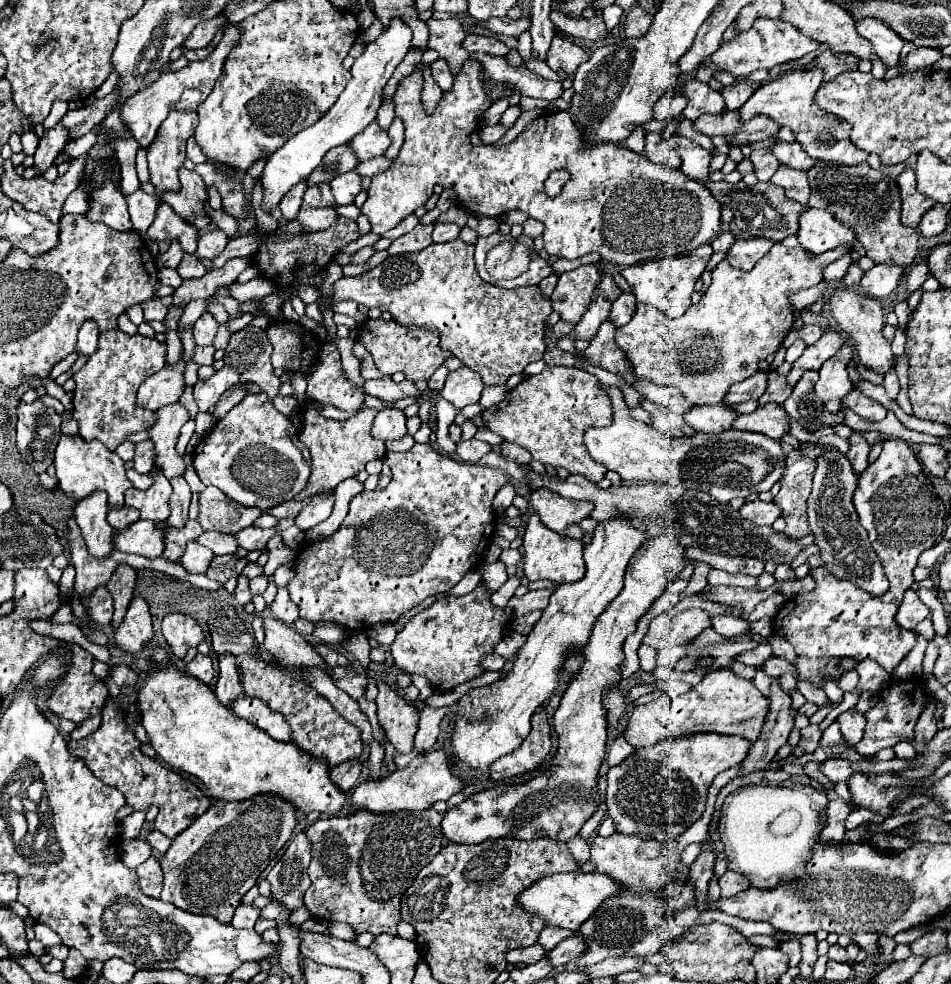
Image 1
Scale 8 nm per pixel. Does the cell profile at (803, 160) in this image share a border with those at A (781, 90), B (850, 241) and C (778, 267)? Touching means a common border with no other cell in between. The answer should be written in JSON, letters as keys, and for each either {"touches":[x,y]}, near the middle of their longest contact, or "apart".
{"A":{"touches":[804,150]},"B":"apart","C":"apart"}

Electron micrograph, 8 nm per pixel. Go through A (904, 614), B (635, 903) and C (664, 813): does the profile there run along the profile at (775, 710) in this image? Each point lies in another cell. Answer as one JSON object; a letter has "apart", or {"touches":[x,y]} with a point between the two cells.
{"A":"apart","B":{"touches":[738,770]},"C":{"touches":[747,753]}}

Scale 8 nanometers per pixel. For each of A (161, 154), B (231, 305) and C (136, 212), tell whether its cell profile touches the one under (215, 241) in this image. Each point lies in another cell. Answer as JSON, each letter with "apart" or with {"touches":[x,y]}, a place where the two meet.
{"A":"apart","B":"apart","C":"apart"}

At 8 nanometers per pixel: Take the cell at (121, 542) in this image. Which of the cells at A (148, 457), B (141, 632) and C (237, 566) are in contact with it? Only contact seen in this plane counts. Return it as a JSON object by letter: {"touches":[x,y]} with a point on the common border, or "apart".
{"A":"apart","B":"apart","C":"apart"}

